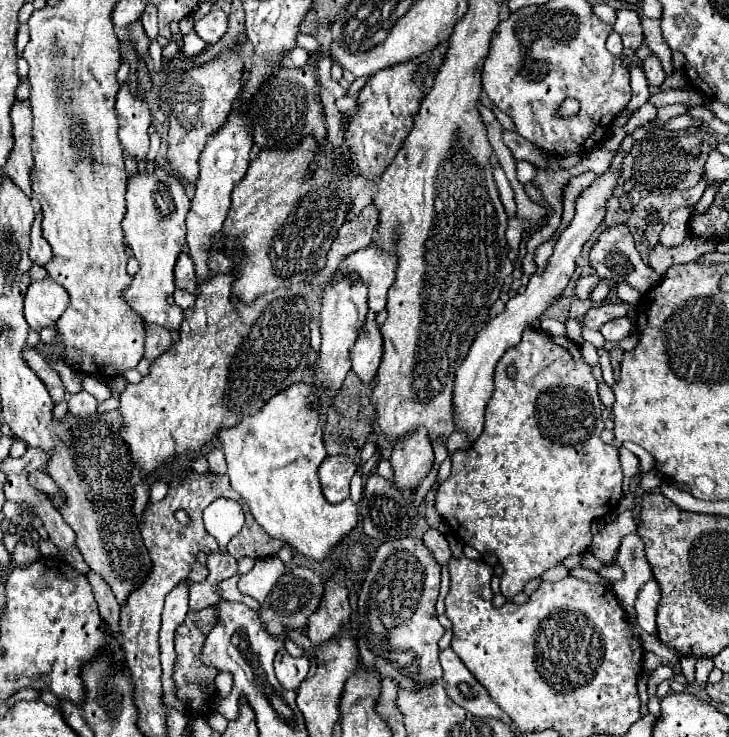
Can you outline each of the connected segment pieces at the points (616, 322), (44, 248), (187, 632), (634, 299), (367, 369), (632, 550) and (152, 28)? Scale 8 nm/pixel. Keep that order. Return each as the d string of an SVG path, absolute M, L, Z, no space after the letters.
M628 317L612 319L606 325L602 325L602 329L600 329L600 333L604 335L604 339L606 341L612 341L612 343L622 341L630 331L632 331L632 321Z
M38 213L38 215L36 215L36 219L34 219L34 225L32 225L32 233L30 233L30 237L32 237L30 259L32 259L36 265L44 267L44 265L46 265L46 263L52 259L52 249L50 249L48 241L42 237L40 221L42 221L42 215Z
M206 607L202 611L188 611L186 621L176 629L176 637L174 637L174 649L176 649L176 663L174 663L174 685L176 685L176 695L184 695L182 701L188 707L190 719L198 719L198 717L208 717L214 711L214 699L216 699L216 685L214 679L218 675L216 667L204 665L200 661L200 653L204 647L204 641L208 637L208 633L212 631L212 627L216 625L216 609L214 607Z
M618 285L618 297L620 297L620 301L624 301L624 303L638 303L640 301L640 291L636 291L636 289L632 289L630 285Z
M368 311L366 323L358 333L358 339L350 351L352 369L362 381L372 381L376 377L376 371L380 367L382 359L382 333L376 323L376 313Z
M638 533L626 535L618 549L618 565L624 571L624 579L614 583L614 593L630 617L636 617L634 613L634 599L640 587L652 579L652 569L644 557L644 543L638 537Z
M147 3L147 6L142 14L141 21L144 30L151 40L155 40L159 33L157 7L152 3Z

